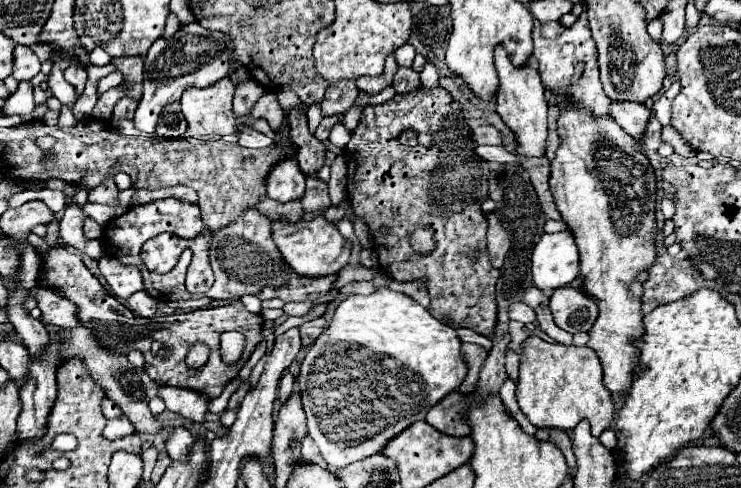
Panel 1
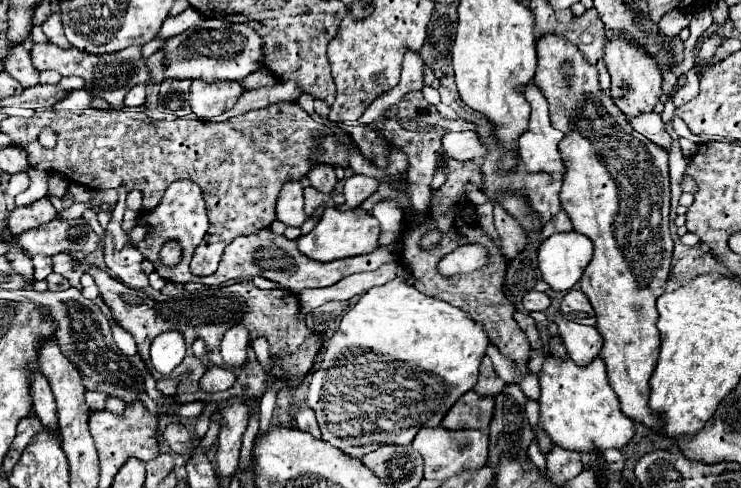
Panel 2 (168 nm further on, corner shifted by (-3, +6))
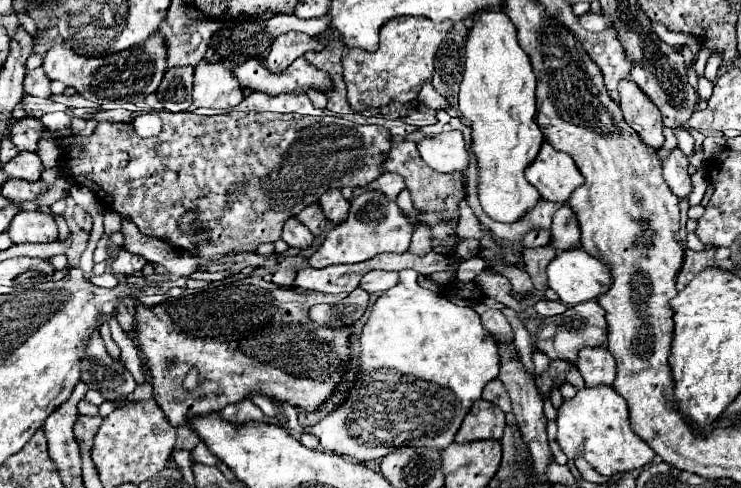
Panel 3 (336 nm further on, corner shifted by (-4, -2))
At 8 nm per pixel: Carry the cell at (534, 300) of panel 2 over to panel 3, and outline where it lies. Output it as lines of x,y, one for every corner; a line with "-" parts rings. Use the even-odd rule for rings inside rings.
538,300
534,304
534,310
536,314
544,316
544,318
550,318
550,316
556,316
556,314
562,314
566,310
566,306
562,302
550,302
550,300

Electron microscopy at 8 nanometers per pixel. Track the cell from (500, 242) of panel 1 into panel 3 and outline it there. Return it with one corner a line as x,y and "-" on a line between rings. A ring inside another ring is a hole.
552,246
542,248
522,248
520,258
524,262
526,272
530,274
536,290
546,290
546,264
556,256
556,250

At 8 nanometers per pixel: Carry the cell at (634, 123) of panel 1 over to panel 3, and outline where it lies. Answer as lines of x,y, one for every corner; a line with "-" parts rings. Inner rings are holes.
680,148
670,150
670,156
662,160
662,176
678,198
686,198
690,194
688,158
684,156
684,152

